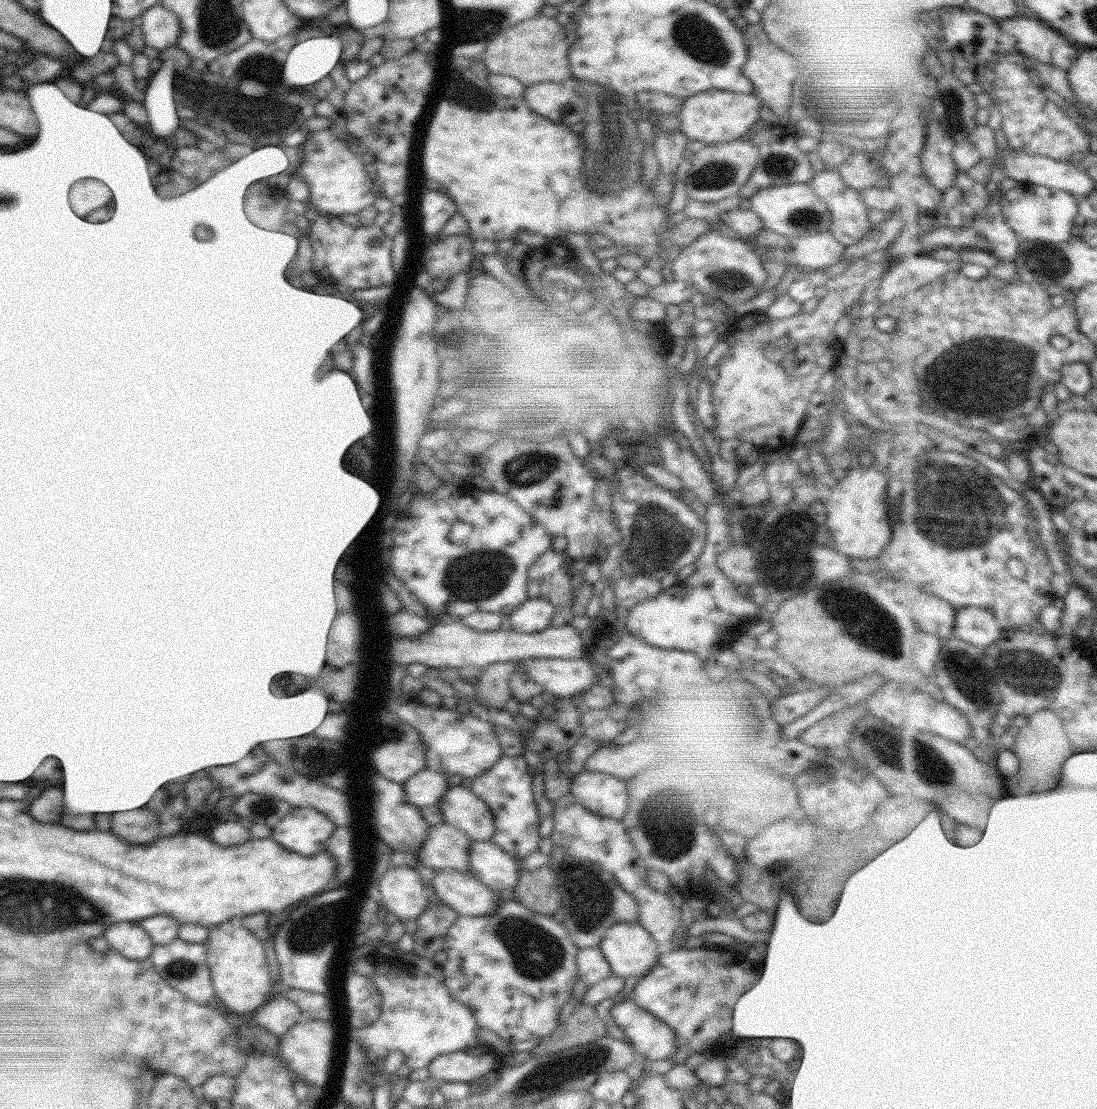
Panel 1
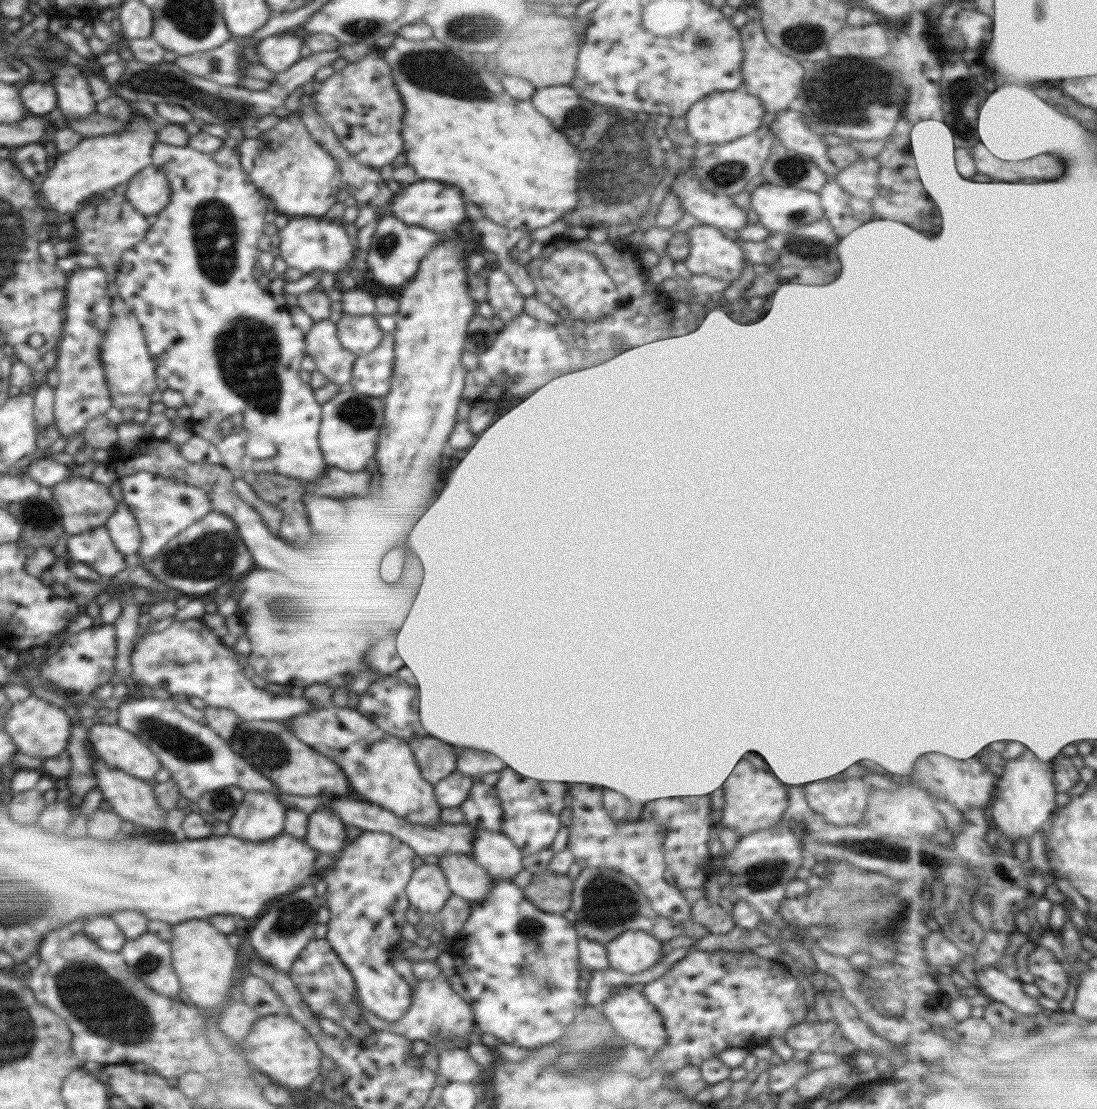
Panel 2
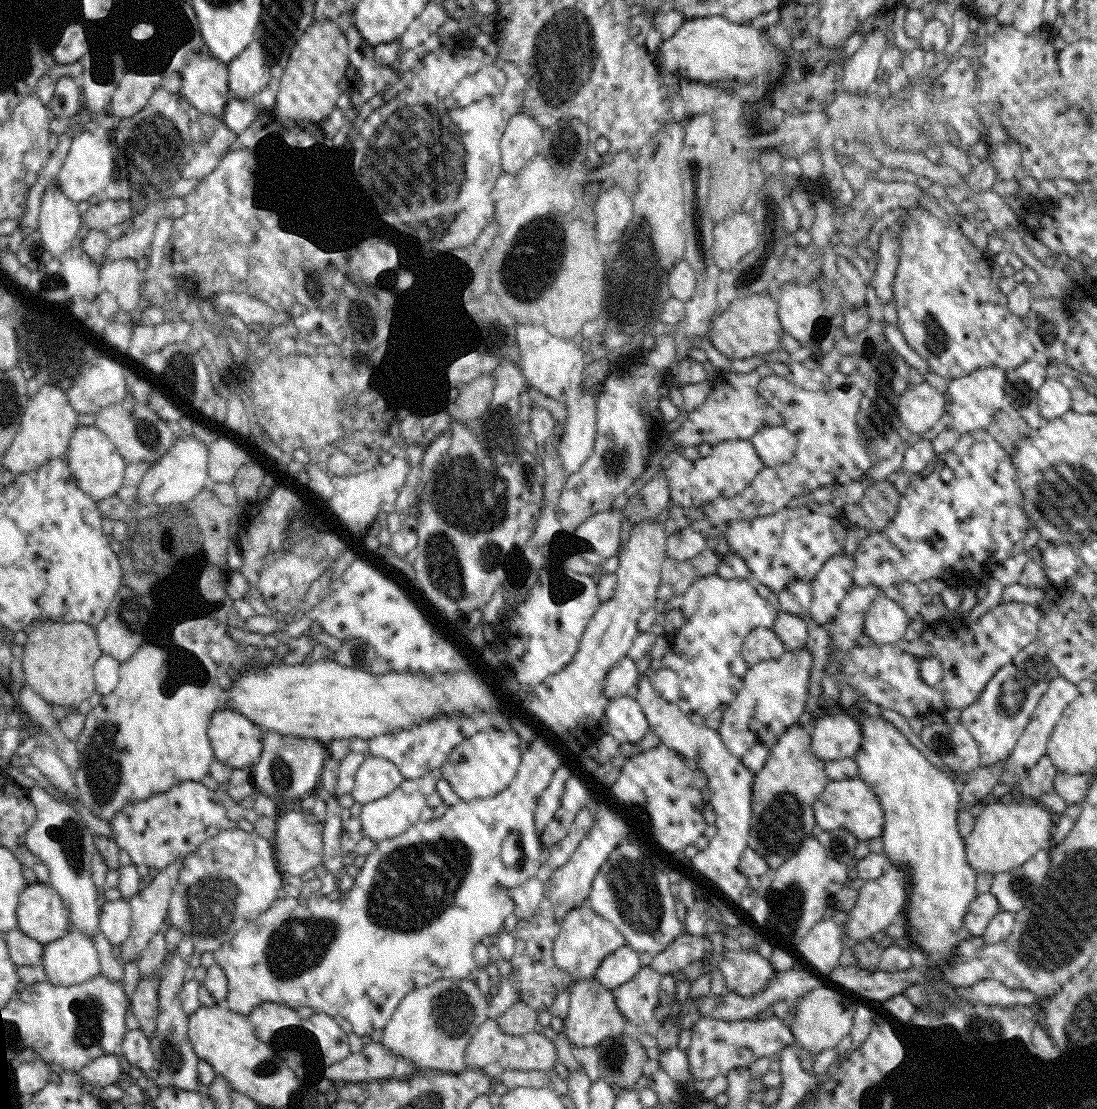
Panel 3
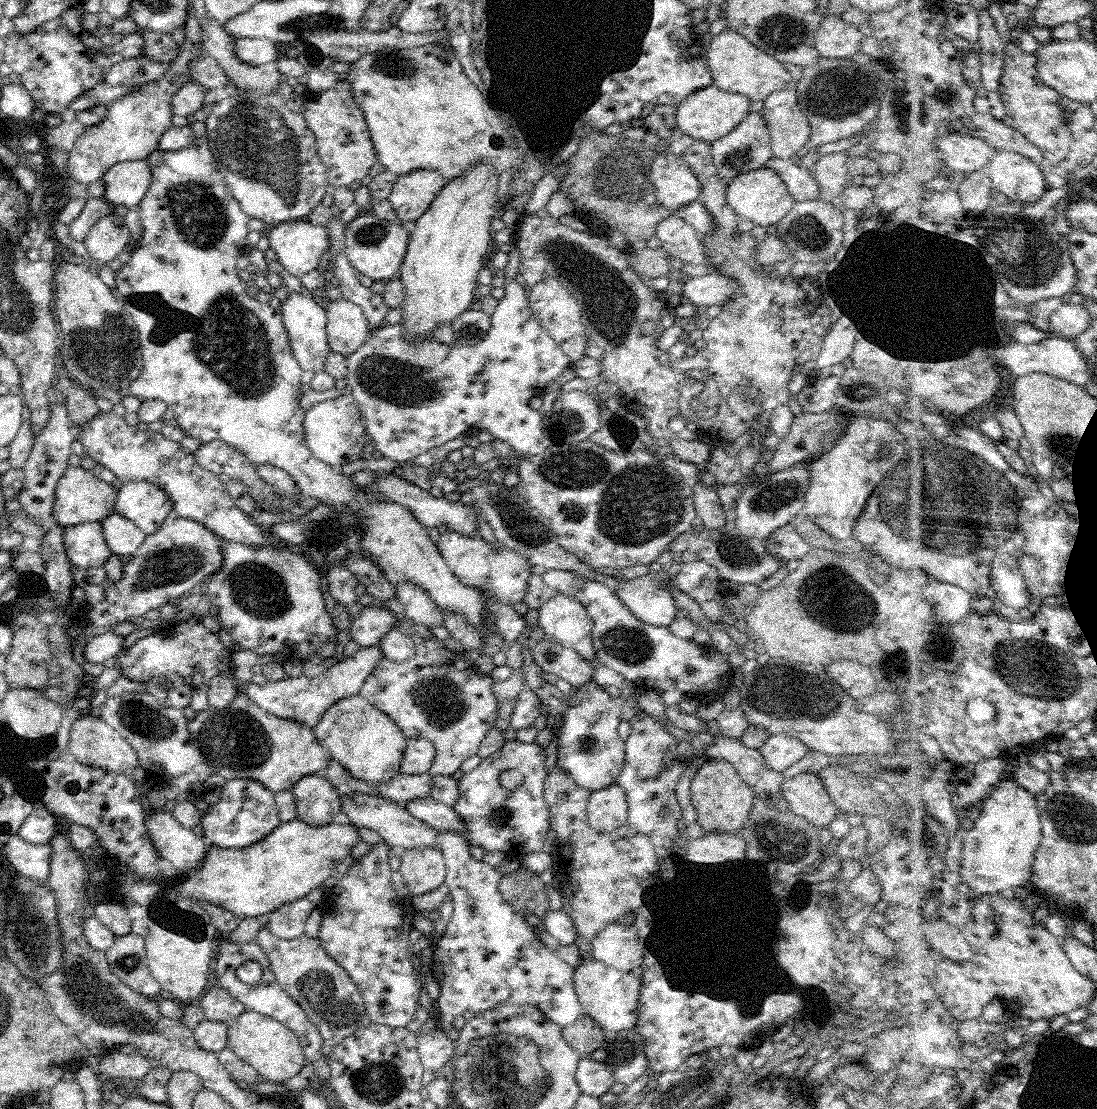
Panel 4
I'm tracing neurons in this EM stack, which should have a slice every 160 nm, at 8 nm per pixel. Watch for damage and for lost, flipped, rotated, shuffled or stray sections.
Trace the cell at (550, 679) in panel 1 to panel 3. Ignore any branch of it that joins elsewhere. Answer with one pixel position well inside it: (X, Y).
(424, 898)

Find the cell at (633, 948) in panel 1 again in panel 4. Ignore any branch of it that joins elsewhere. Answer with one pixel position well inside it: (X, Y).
(618, 946)

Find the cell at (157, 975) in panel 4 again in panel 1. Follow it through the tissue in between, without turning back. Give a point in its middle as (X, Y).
(240, 970)

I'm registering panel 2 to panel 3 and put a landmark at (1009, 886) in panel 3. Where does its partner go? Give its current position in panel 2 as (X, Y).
(141, 952)

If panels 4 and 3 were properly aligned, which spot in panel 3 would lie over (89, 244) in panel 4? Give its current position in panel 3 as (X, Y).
(338, 1060)

